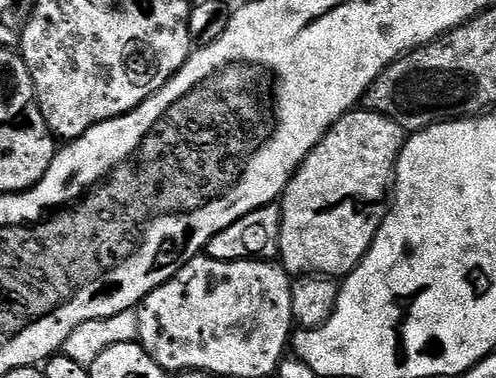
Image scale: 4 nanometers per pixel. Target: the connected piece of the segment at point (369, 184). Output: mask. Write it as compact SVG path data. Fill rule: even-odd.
M364 108L350 110L323 135L279 199L281 231L277 237L277 250L281 254L280 265L290 275L328 276L337 280L348 276L359 265L385 219L387 206L381 201L390 197L397 157L406 137L407 131L395 124L395 120Z

